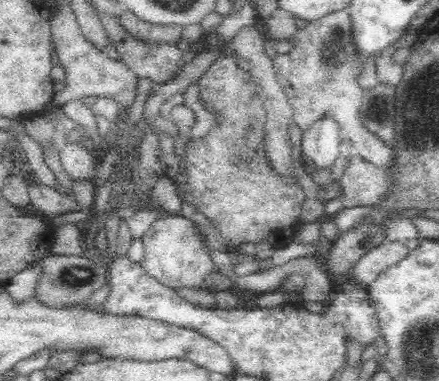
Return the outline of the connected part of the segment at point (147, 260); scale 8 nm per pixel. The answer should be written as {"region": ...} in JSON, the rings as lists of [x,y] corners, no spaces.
{"region":[[[181,215],[166,216],[153,221],[142,235],[144,258],[140,262],[144,271],[165,286],[200,286],[204,277],[213,270],[207,246],[203,246],[195,236],[194,224]]]}

